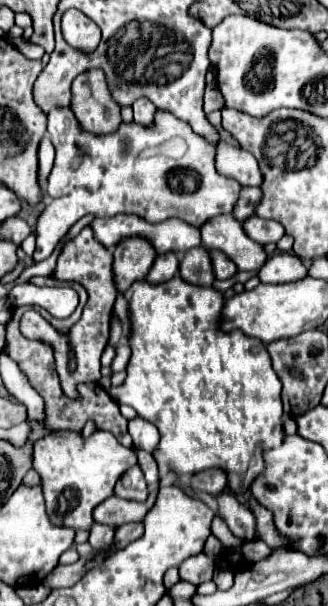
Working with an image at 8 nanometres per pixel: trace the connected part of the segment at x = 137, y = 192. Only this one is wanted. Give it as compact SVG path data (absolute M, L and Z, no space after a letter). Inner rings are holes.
M157 110L151 126L121 122L121 126L111 134L91 134L81 128L79 146L103 168L103 184L95 192L89 192L87 188L75 188L71 194L55 198L67 202L61 206L53 204L55 200L47 202L37 220L37 248L31 256L35 264L51 256L65 232L87 214L137 214L149 224L157 224L167 218L181 218L183 222L201 228L207 220L219 214L231 214L241 192L241 184L237 180L217 172L217 144L205 142L203 136L191 130L189 122L179 120L167 110Z

